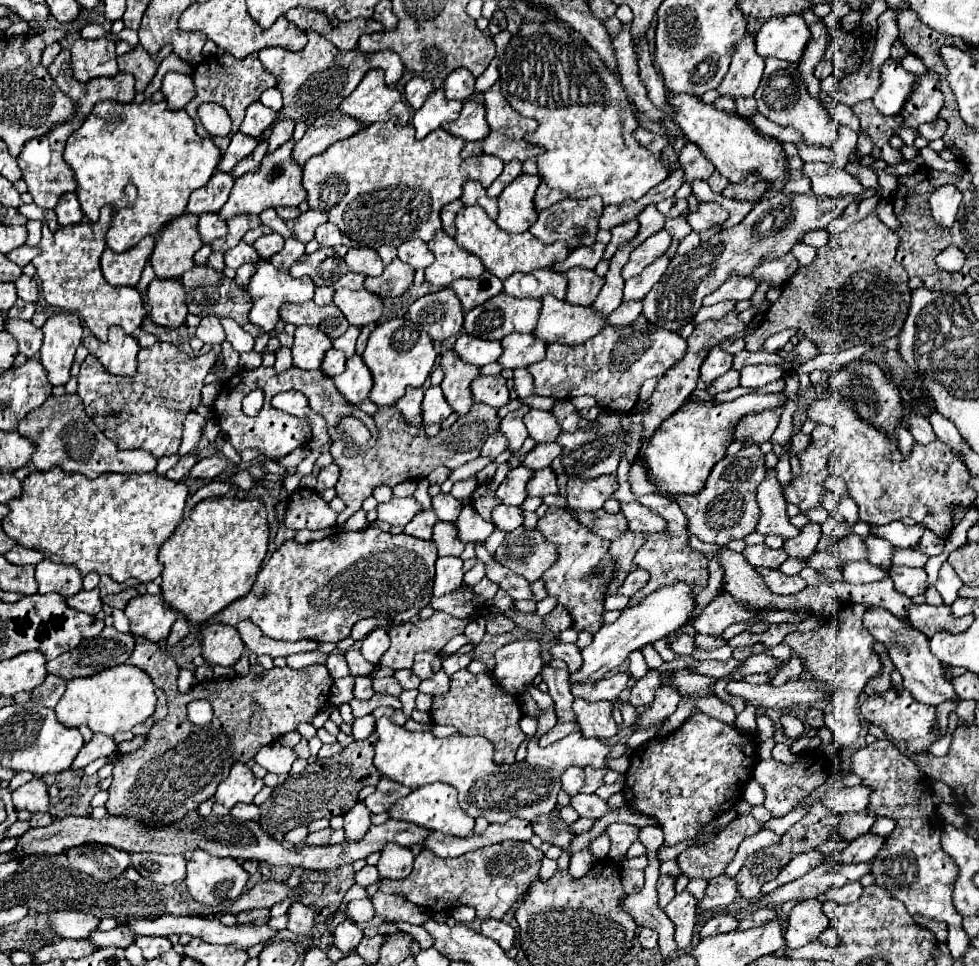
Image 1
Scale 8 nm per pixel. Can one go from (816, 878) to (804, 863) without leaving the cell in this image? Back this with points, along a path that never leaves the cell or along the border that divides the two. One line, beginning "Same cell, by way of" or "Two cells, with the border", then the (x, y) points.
Two cells, with the border (761, 895), (773, 892), (776, 888), (801, 878), (804, 874), (810, 872), (812, 868), (823, 863)

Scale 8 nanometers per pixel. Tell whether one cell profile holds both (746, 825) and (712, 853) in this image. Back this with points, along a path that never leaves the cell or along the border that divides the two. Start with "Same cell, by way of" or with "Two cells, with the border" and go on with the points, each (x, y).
Same cell, by way of (724, 837)

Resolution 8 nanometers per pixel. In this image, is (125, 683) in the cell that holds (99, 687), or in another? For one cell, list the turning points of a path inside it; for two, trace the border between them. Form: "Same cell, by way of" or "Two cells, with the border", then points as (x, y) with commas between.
Same cell, by way of (112, 686)

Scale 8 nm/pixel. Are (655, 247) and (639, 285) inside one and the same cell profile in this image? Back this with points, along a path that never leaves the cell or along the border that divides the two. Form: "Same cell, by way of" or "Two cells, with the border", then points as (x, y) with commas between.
Two cells, with the border (625, 281), (634, 278), (634, 276), (639, 276), (650, 264), (654, 263), (654, 260), (665, 255)

